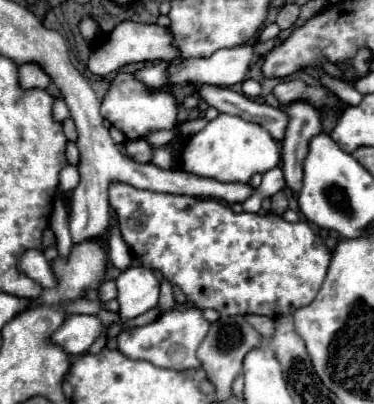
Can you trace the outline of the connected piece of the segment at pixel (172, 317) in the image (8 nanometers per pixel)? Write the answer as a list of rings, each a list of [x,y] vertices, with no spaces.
[[[197,308],[183,310],[183,312],[171,310],[147,326],[121,332],[117,336],[119,352],[133,360],[149,360],[155,366],[173,368],[179,372],[195,372],[201,366],[197,360],[197,348],[199,348],[201,340],[205,338],[207,330],[209,330],[209,320],[203,316],[201,310],[197,310]]]

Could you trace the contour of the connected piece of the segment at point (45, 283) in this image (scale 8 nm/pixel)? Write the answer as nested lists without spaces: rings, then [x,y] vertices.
[[[37,250],[25,252],[25,256],[21,258],[21,272],[25,272],[29,278],[37,280],[43,288],[55,288],[57,286],[57,278],[55,278],[53,270],[49,268],[47,260]]]

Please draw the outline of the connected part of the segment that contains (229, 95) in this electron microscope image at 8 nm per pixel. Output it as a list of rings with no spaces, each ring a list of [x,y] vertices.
[[[201,86],[199,96],[213,108],[225,114],[239,116],[247,122],[255,122],[263,126],[275,140],[283,140],[285,128],[287,128],[287,114],[279,108],[271,108],[265,102],[255,102],[247,98],[245,94],[237,94],[231,88],[219,88],[219,86]]]

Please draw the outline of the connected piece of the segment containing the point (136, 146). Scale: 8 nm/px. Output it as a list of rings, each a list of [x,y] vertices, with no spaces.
[[[127,140],[125,142],[125,154],[137,162],[149,162],[151,160],[151,148],[145,140]]]

